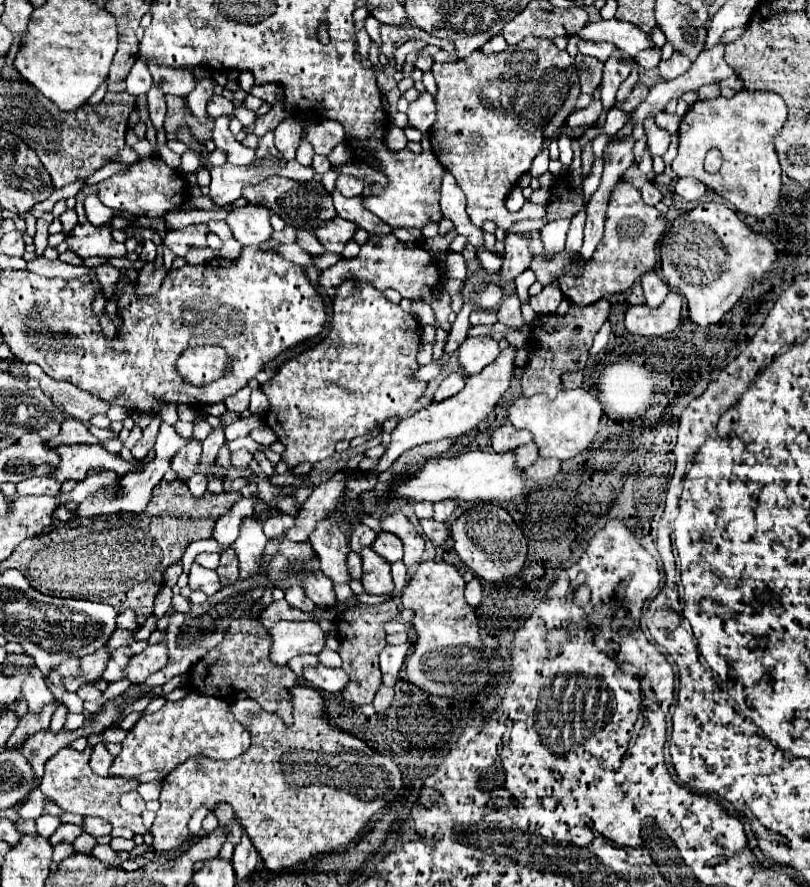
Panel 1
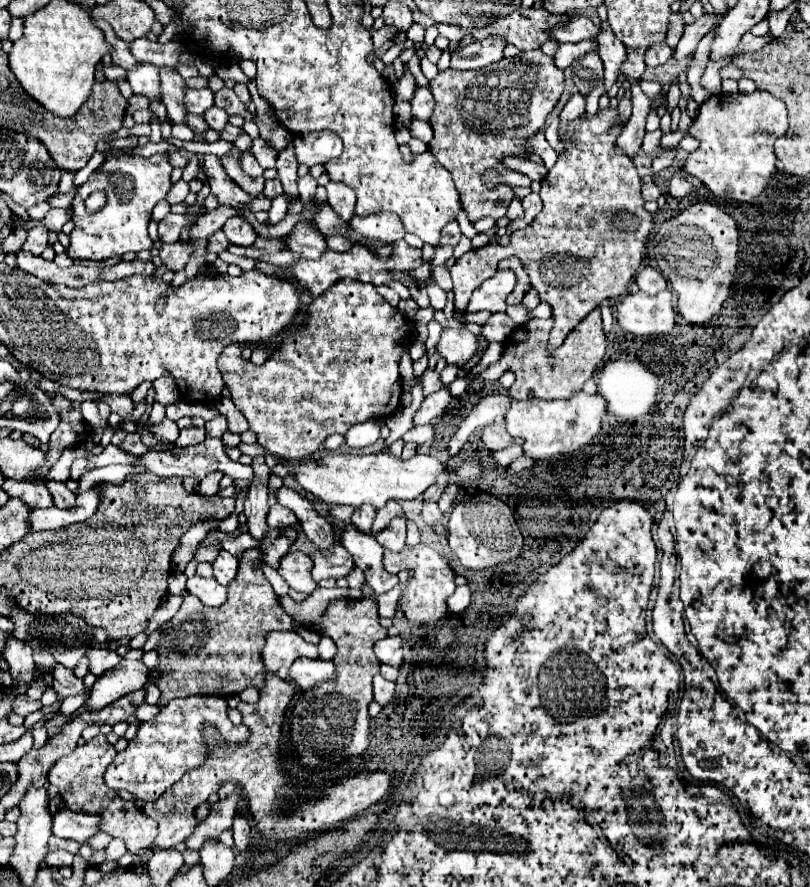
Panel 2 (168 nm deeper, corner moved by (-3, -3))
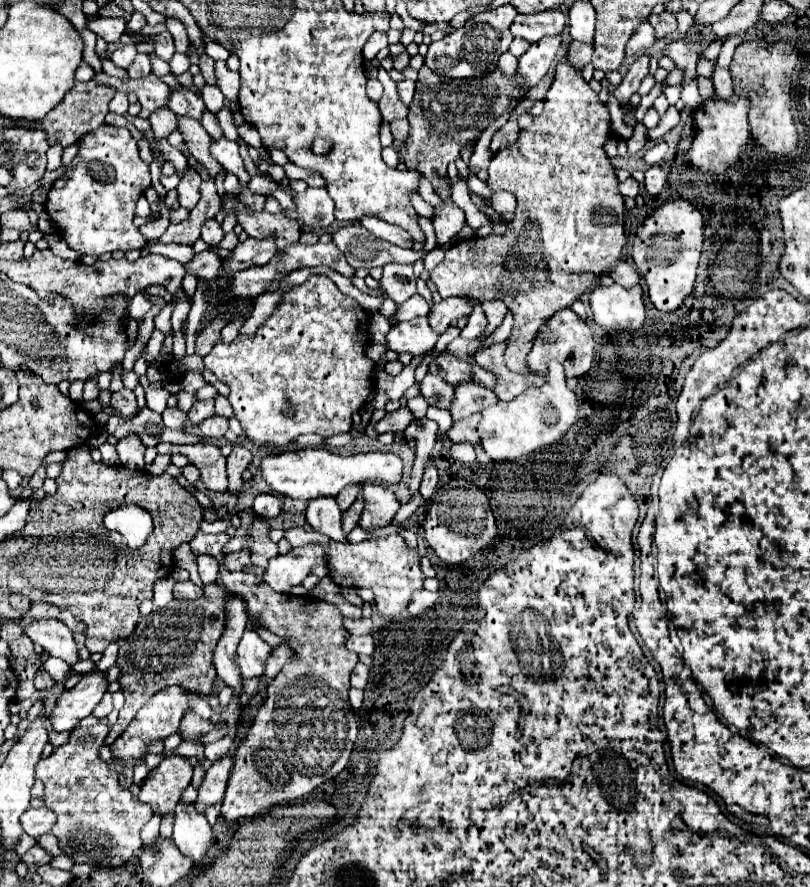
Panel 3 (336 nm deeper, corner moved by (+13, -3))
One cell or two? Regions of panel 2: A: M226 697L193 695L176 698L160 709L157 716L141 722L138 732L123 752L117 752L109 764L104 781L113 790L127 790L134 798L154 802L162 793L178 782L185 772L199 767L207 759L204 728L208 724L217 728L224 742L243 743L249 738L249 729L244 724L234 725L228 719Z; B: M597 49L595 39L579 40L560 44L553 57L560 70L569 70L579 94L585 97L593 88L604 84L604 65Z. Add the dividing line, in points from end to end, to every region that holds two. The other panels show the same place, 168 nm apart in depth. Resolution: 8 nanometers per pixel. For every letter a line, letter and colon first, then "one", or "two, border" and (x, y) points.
A: one
B: two, border (596, 52), (590, 51), (577, 58), (570, 65), (569, 70)

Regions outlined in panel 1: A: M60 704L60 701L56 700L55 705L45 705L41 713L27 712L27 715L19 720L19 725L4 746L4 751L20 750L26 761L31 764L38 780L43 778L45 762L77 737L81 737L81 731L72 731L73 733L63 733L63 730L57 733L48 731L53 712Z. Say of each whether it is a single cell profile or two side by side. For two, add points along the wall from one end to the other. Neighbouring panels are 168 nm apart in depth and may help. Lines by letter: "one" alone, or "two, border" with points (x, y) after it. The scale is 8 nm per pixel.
A: two, border (47, 730), (43, 729), (35, 732), (20, 749)

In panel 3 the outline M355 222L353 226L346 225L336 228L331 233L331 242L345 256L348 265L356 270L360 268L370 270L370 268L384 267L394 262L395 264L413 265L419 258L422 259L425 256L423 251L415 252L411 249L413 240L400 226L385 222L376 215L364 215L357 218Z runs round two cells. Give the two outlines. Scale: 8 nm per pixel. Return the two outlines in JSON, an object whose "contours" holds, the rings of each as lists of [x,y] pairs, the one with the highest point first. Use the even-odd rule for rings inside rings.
{"contours":[[[[364,215],[355,220],[355,224],[371,232],[373,236],[386,240],[386,242],[396,244],[402,248],[409,248],[413,245],[413,240],[409,237],[404,228],[385,222],[376,215]]],[[[354,224],[338,227],[331,233],[333,244],[345,256],[348,265],[356,270],[368,269],[387,264],[410,264],[423,258],[423,251],[415,252],[402,248],[373,236],[359,225]]]]}

